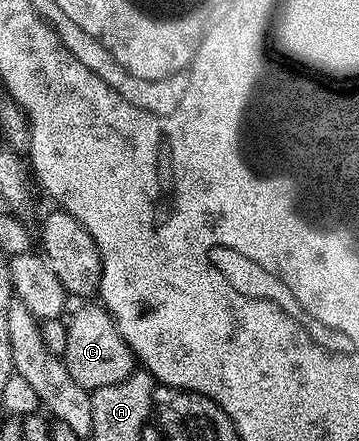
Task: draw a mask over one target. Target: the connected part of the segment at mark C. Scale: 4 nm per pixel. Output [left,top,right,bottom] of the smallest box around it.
[64,303,136,391]

